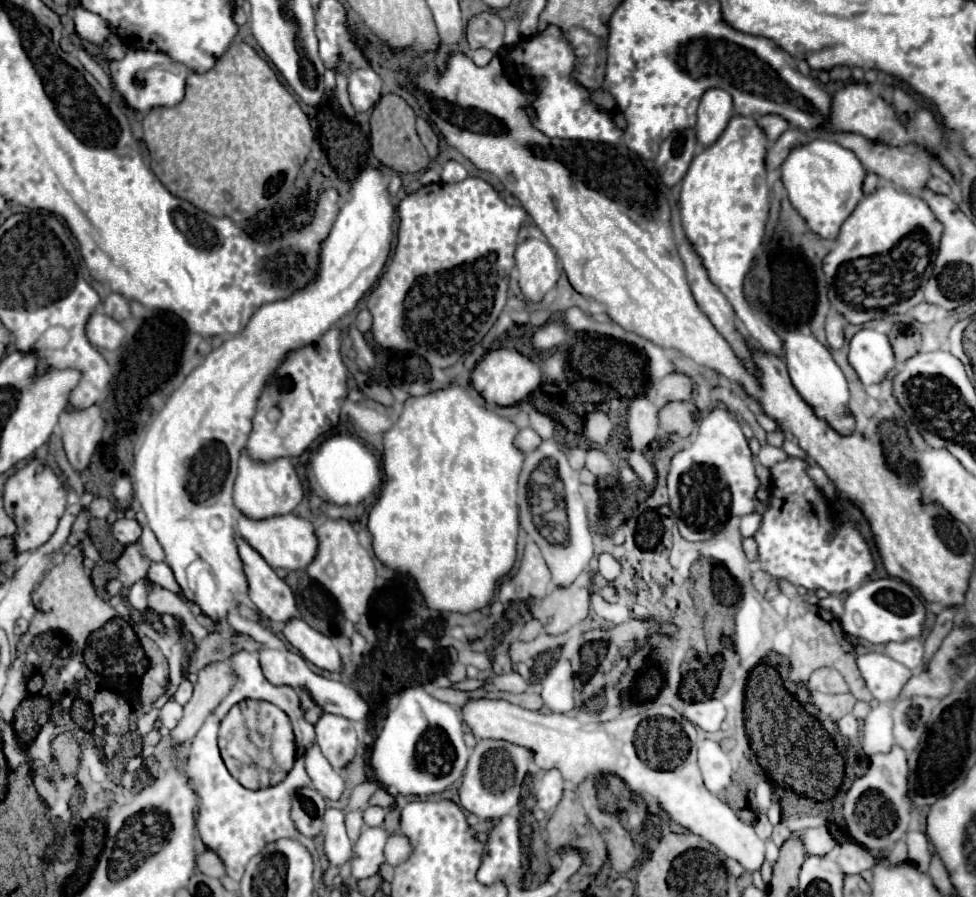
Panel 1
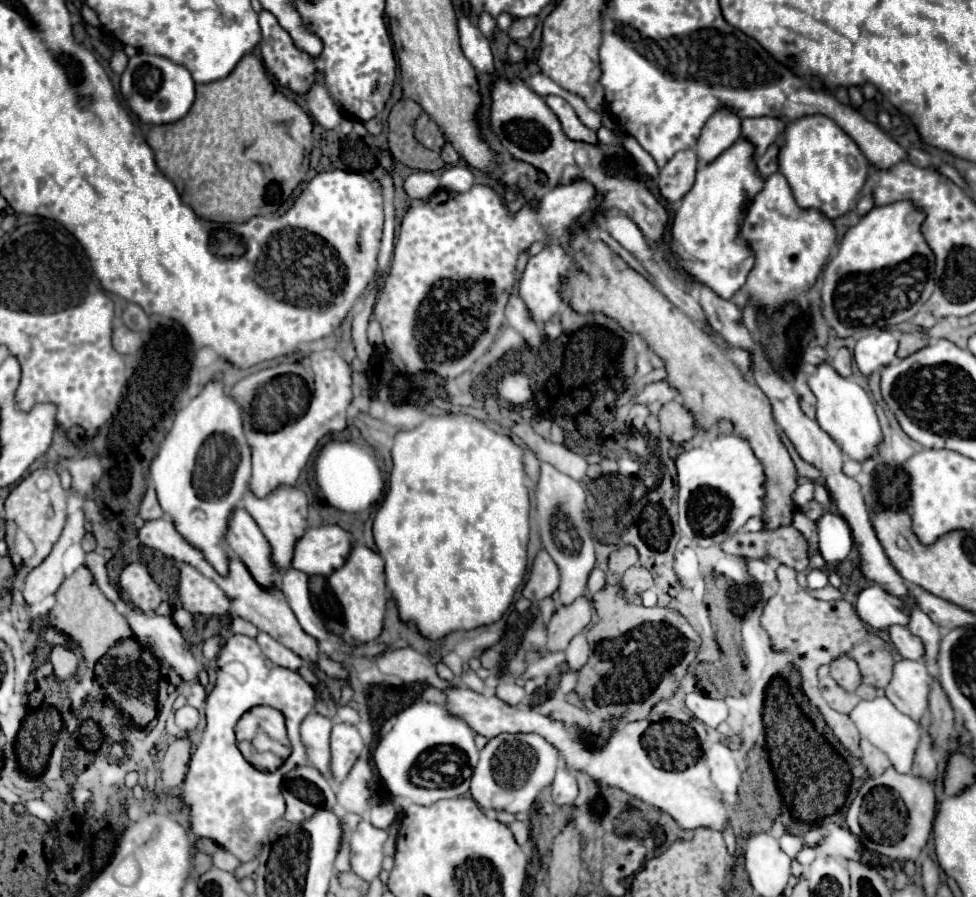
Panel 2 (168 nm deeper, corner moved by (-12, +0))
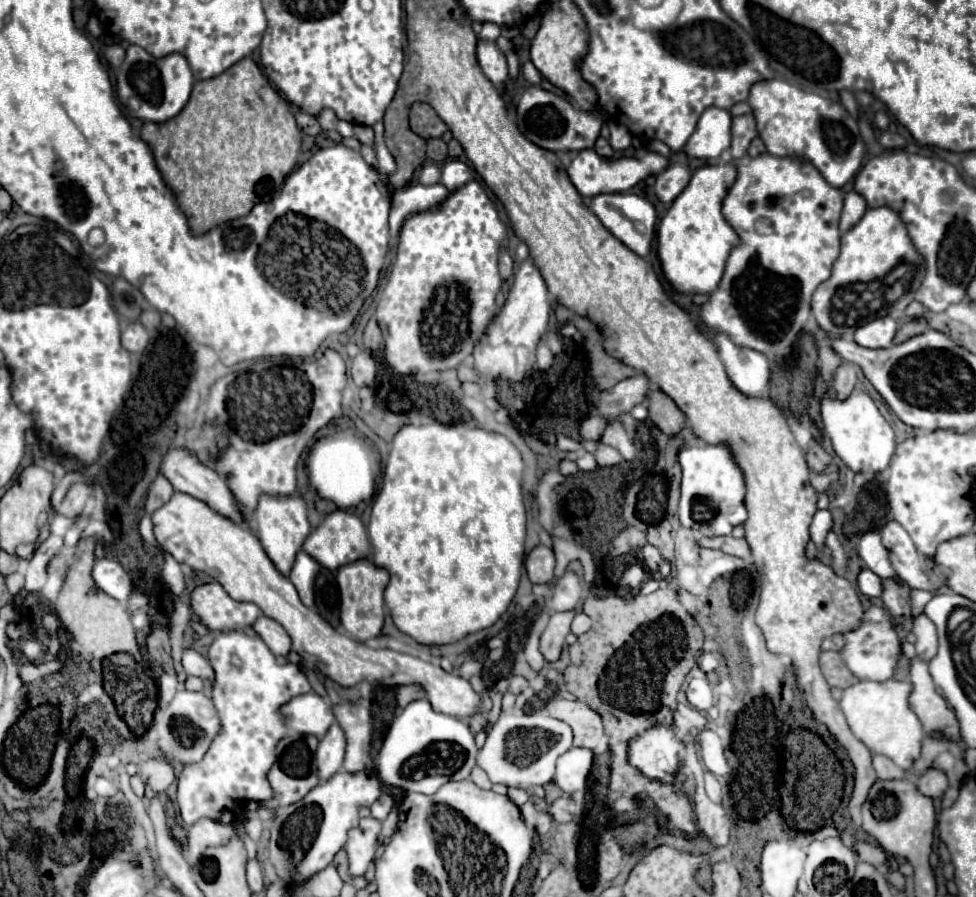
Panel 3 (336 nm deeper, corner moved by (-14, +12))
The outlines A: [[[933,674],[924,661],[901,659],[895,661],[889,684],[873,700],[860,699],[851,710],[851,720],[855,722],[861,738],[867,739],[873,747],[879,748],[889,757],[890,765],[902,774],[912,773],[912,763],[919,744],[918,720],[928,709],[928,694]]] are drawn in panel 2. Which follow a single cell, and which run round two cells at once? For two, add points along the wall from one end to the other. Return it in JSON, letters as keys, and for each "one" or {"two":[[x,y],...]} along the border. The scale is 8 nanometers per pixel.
{"A":{"two":[[881,693],[898,709],[917,721]]}}

